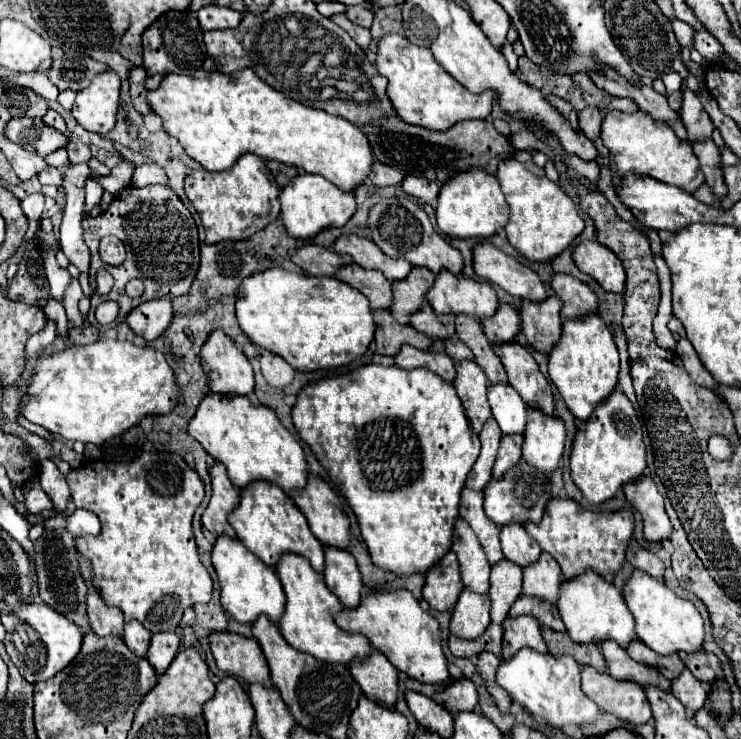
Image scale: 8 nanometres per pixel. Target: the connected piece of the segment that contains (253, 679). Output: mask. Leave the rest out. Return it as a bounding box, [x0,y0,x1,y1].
[209,632,273,688]

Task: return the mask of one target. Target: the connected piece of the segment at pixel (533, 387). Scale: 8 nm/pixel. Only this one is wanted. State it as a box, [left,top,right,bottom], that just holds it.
[493,342,555,416]

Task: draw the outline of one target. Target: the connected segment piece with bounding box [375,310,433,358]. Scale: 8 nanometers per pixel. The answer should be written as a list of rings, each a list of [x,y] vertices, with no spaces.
[[[375,310],[375,342],[377,342],[377,354],[381,356],[397,356],[399,348],[403,344],[409,344],[413,348],[419,350],[429,350],[433,340],[421,332],[417,332],[415,328],[411,328],[409,324],[399,324],[393,320],[389,310]]]

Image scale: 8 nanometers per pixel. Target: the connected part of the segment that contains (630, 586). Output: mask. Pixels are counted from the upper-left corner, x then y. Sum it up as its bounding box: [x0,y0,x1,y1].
[623,570,705,656]

